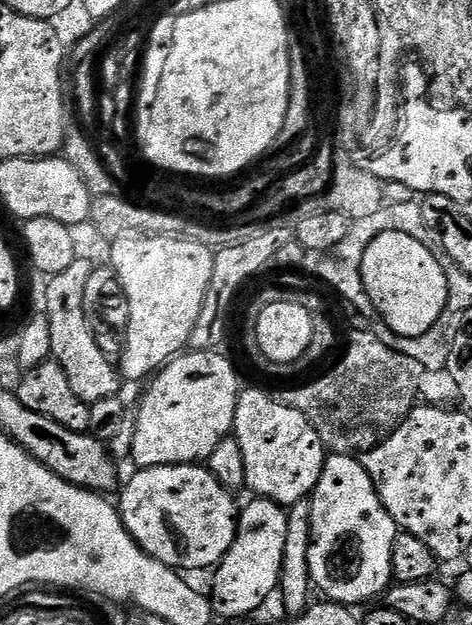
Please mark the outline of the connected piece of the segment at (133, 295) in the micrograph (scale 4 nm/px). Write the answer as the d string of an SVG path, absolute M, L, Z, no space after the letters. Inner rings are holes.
M141 232L125 233L123 237L115 239L111 246L110 264L122 280L130 308L128 335L124 341L124 349L119 355L120 362L118 358L118 369L127 381L129 378L132 382L143 383L191 343L194 324L198 324L198 312L202 312L210 276L214 272L214 250L211 246L193 242L189 238Z

